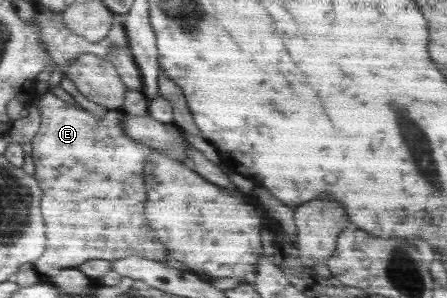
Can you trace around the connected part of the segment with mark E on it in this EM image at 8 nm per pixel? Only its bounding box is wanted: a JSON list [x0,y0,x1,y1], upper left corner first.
[28,93,169,272]

